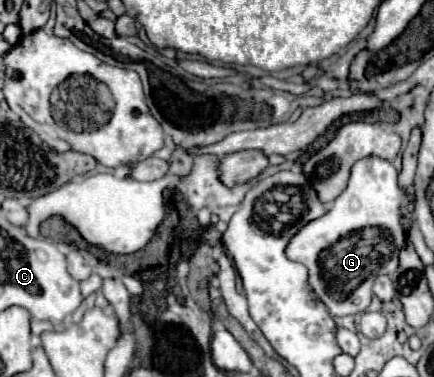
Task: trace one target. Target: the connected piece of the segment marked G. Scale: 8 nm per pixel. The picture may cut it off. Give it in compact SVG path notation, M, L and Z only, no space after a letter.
M362 158L354 164L346 190L326 214L308 222L290 238L286 256L308 268L310 288L332 316L364 312L372 300L374 278L398 268L398 250L406 240L406 230L400 224L402 202L404 194L398 186L396 168L388 160Z

